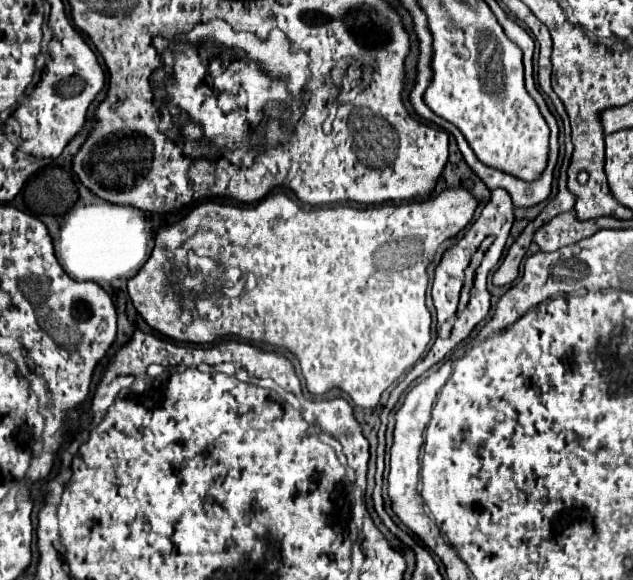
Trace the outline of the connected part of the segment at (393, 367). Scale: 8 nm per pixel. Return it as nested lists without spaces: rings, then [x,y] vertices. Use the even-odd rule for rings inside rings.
[[[462,187],[444,189],[420,202],[400,205],[386,202],[365,207],[345,203],[302,208],[286,193],[268,195],[250,207],[204,201],[178,223],[162,227],[150,259],[128,281],[128,297],[152,329],[178,343],[212,345],[224,337],[240,337],[284,347],[298,357],[306,389],[312,395],[340,389],[350,395],[356,407],[374,409],[380,395],[424,355],[432,327],[432,315],[424,297],[428,287],[426,269],[440,245],[456,239],[472,221],[476,207],[478,201],[474,195]],[[189,251],[207,257],[222,255],[228,265],[240,271],[252,271],[256,275],[256,289],[242,293],[243,299],[226,299],[222,303],[222,315],[210,325],[182,325],[178,321],[182,313],[180,295],[168,283],[168,273],[174,261],[186,260]]]

